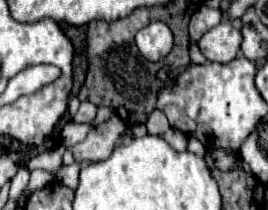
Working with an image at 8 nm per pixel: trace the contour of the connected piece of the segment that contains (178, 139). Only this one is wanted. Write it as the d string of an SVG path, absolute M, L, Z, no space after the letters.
M169 129L169 131L163 135L163 139L165 139L175 151L185 151L185 149L187 149L187 135L181 133L181 131L177 131L177 129Z

